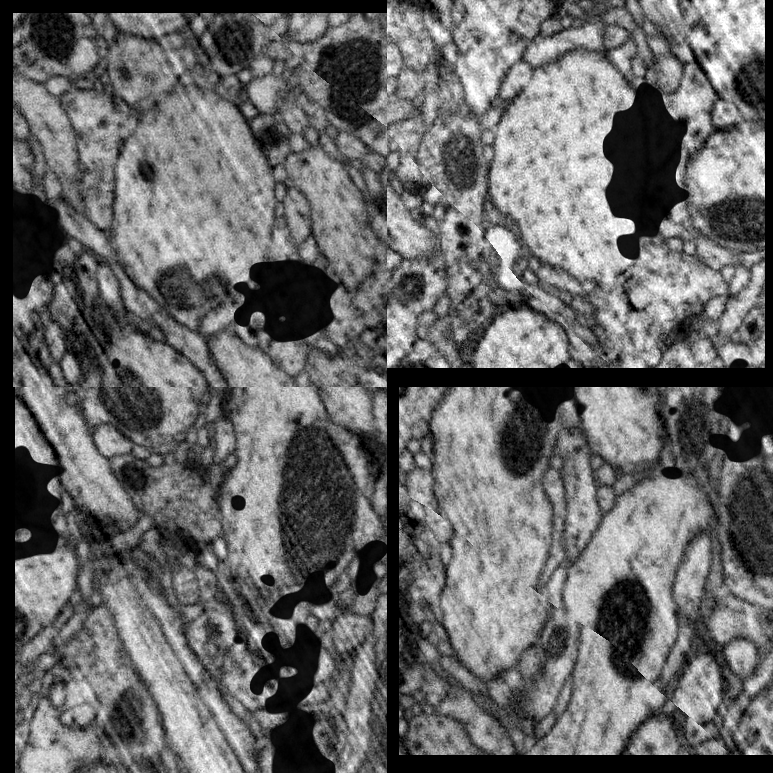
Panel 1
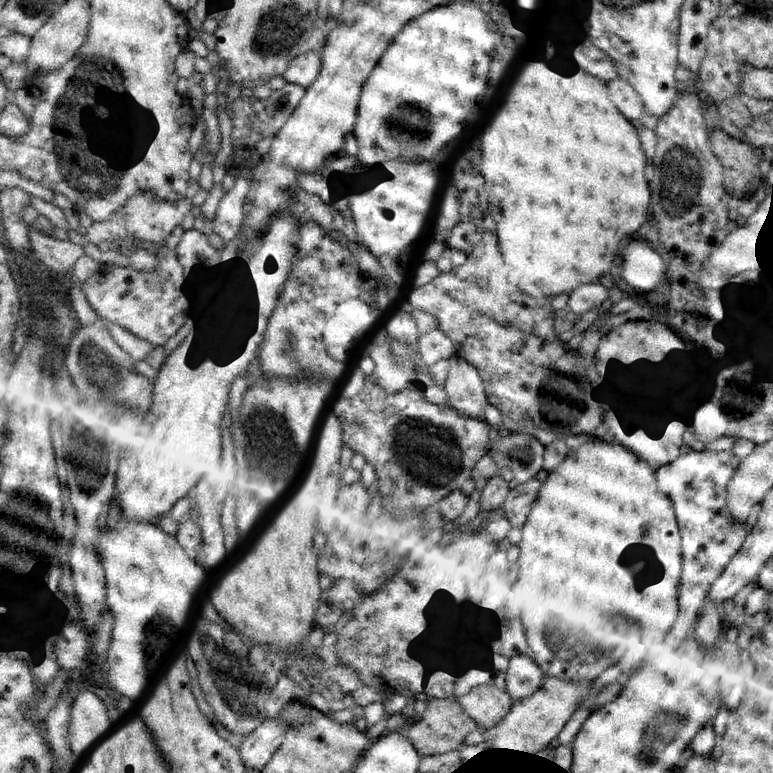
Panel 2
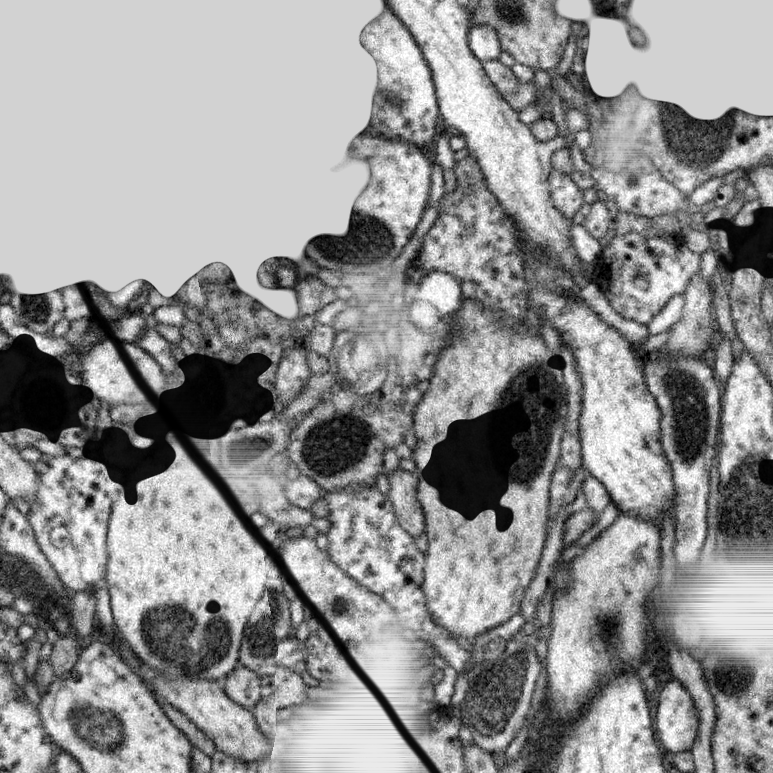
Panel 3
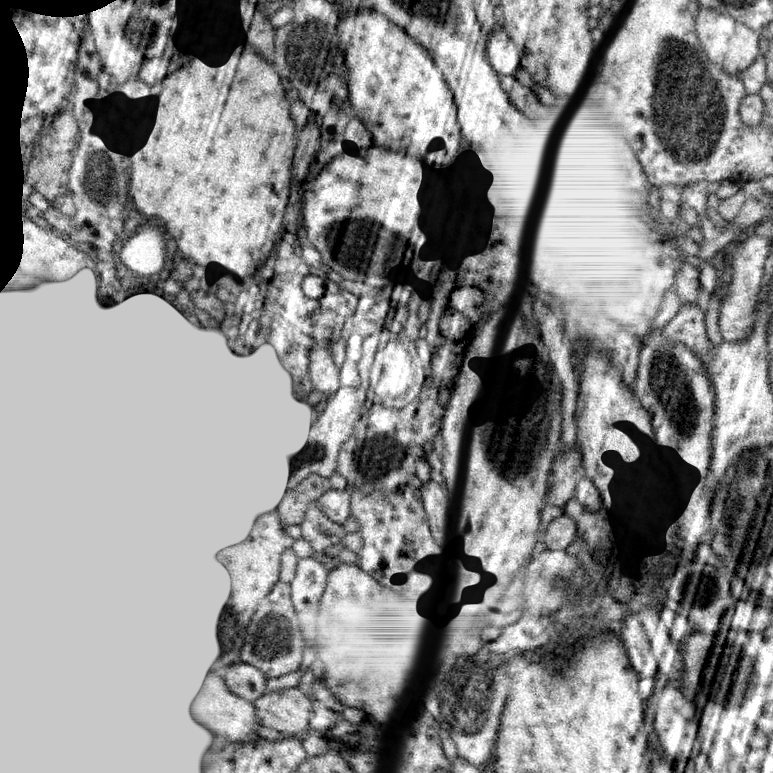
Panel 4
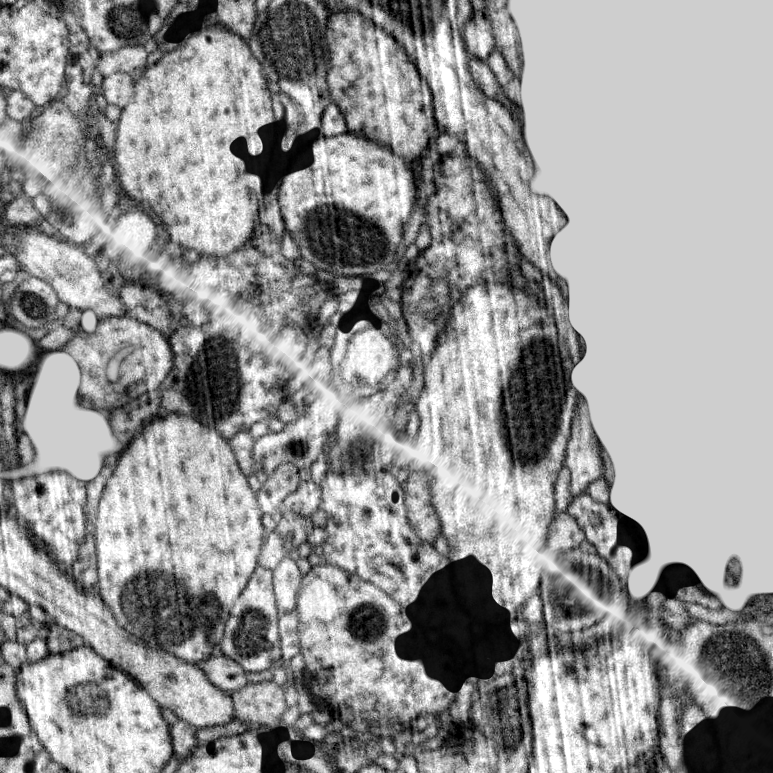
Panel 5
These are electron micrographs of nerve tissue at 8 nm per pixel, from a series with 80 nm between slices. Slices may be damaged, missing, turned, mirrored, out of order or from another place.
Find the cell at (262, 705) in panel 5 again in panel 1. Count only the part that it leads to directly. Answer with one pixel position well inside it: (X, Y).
(290, 352)

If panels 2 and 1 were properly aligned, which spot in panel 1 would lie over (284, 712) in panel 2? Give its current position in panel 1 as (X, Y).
(480, 716)

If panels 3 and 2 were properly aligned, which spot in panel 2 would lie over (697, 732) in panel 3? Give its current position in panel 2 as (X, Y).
(69, 745)

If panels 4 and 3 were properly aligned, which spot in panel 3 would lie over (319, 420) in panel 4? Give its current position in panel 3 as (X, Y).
(280, 407)

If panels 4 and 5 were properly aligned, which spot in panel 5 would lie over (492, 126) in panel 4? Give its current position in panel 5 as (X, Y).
(468, 116)

